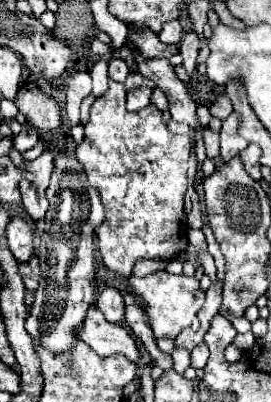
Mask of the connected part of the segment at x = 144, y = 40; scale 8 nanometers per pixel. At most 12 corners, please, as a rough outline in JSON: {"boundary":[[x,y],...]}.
{"boundary":[[151,29],[133,31],[127,41],[143,59],[169,59],[177,45],[161,43]]}

